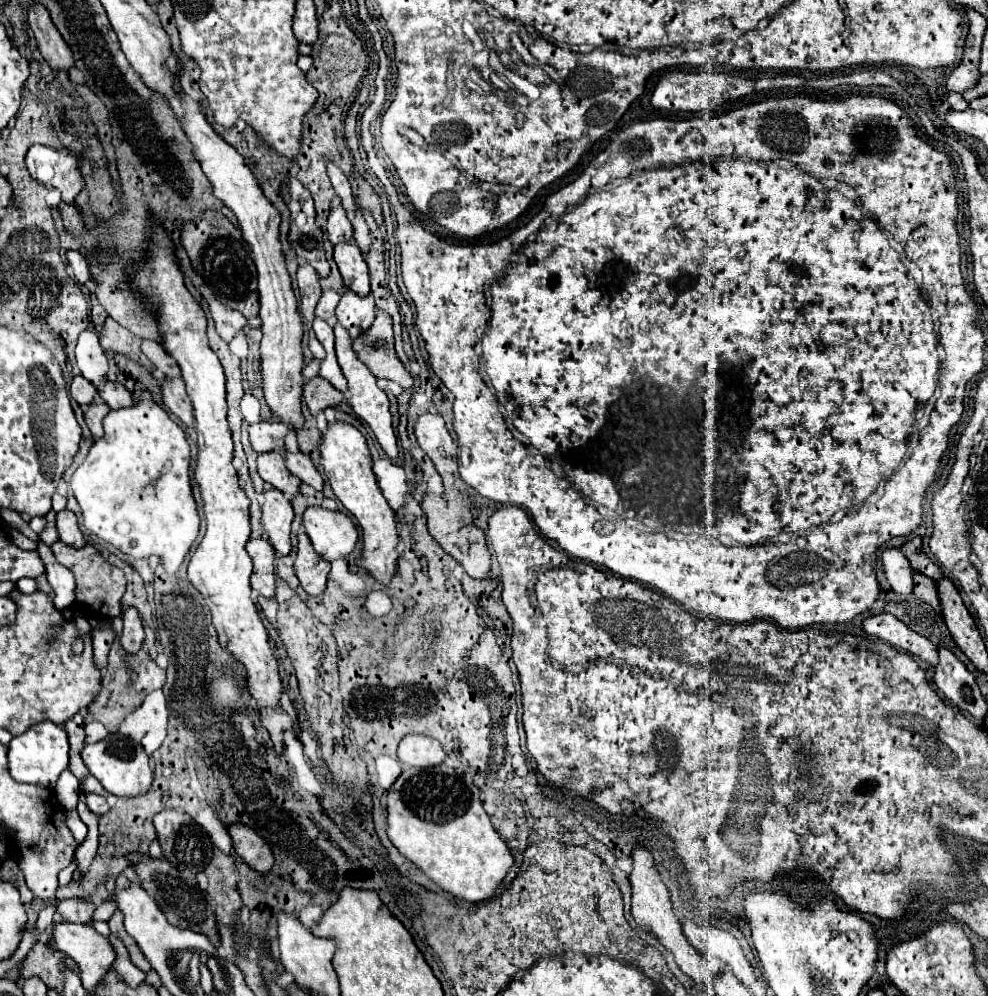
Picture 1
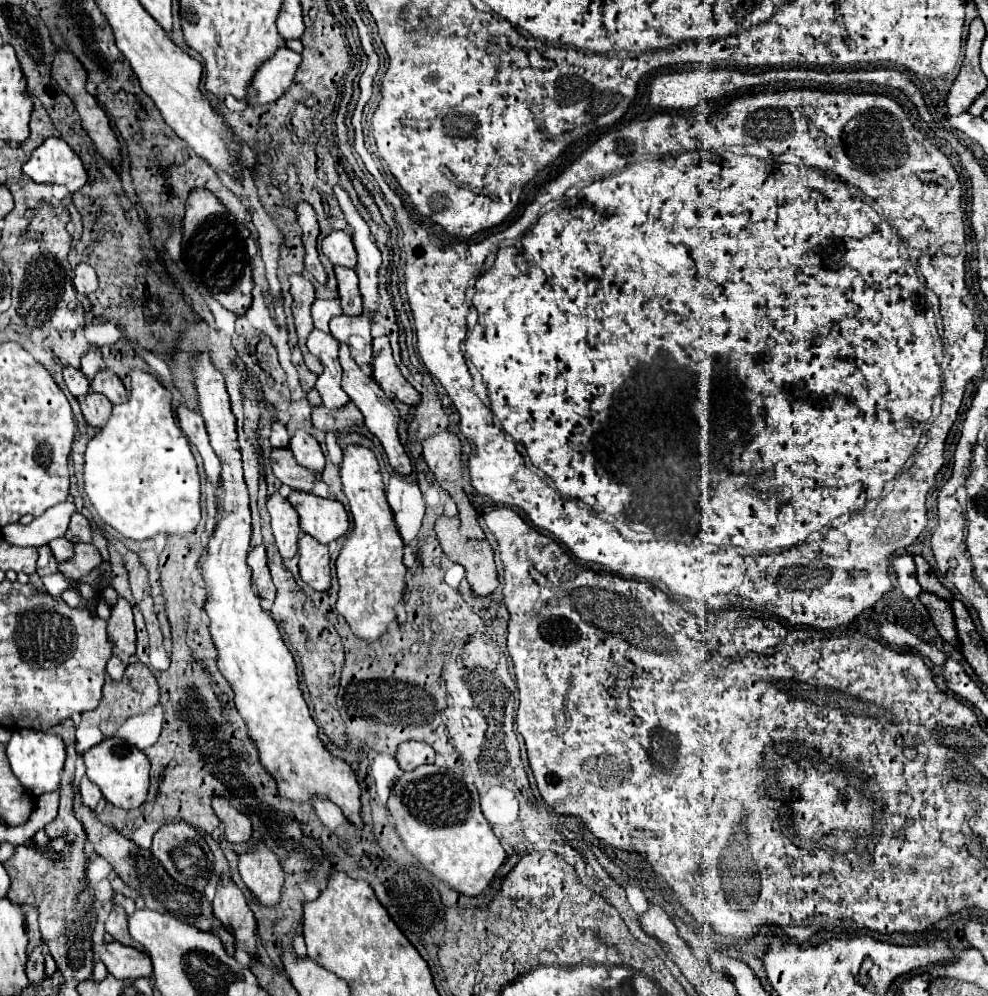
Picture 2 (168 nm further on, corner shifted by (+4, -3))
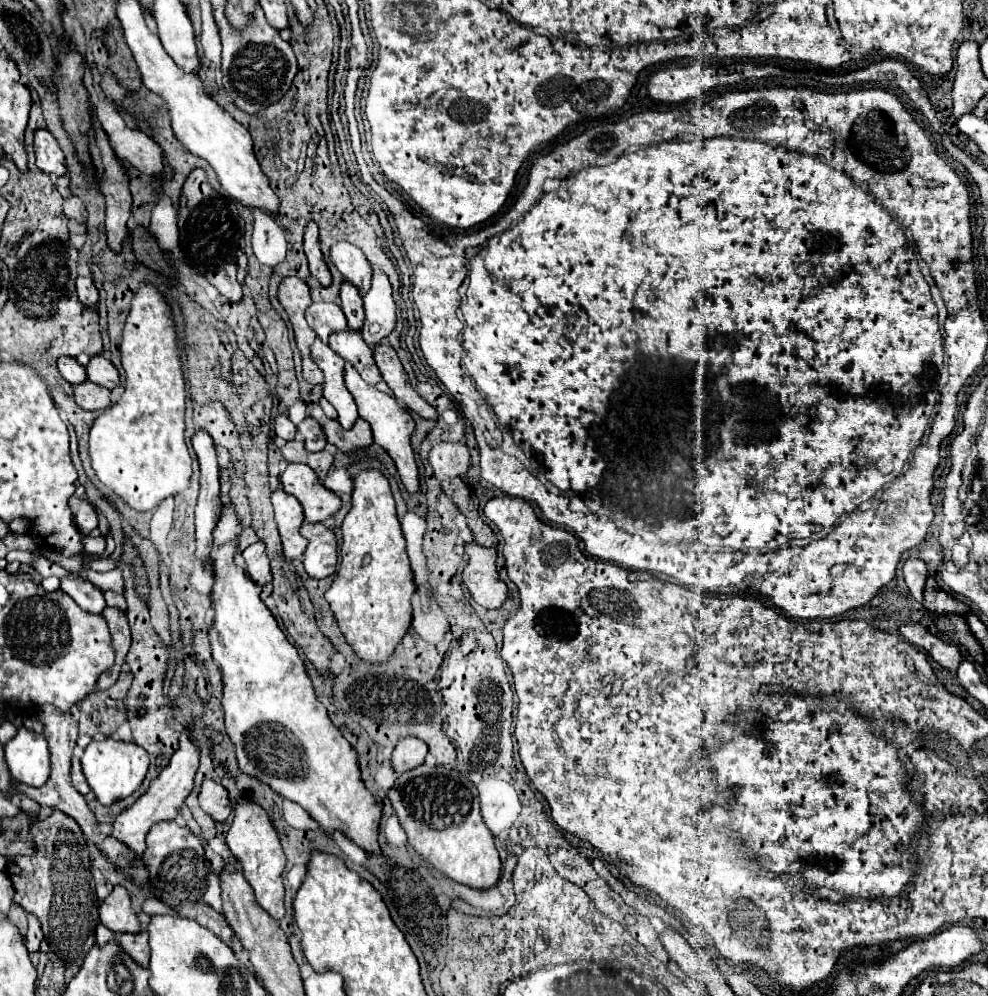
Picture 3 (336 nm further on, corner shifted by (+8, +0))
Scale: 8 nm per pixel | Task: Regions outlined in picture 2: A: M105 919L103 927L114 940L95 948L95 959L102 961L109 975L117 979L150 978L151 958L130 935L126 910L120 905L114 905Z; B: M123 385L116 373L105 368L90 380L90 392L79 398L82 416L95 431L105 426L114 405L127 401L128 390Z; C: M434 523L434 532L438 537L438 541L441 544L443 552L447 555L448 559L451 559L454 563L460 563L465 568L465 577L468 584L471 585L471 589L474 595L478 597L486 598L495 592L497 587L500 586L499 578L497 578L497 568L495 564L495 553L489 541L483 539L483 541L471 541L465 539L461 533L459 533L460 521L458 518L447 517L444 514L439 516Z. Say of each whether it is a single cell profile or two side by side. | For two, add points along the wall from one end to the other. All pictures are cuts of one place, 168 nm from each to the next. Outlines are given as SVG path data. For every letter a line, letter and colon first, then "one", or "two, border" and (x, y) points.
A: two, border (113, 940), (127, 944), (140, 948)
B: two, border (91, 390), (100, 392), (114, 404)
C: one

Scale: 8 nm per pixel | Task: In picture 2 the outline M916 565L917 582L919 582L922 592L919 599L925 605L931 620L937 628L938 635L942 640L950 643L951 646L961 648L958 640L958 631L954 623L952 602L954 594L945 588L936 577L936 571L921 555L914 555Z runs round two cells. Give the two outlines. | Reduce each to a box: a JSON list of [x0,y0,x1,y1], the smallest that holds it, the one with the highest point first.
[[914,555,954,602],[918,591,961,649]]

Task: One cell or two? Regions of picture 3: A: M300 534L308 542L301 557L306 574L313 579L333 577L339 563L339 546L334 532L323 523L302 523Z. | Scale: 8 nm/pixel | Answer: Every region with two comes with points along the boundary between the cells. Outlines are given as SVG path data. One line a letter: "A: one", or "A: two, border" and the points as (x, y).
A: one

